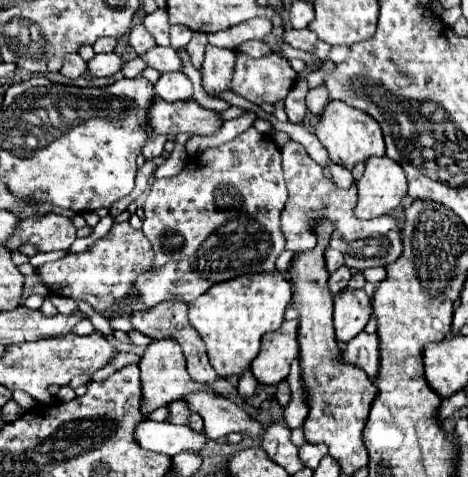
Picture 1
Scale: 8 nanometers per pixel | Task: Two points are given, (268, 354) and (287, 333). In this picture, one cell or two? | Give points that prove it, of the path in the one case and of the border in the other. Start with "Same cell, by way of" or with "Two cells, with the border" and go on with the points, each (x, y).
Same cell, by way of (280, 348)

